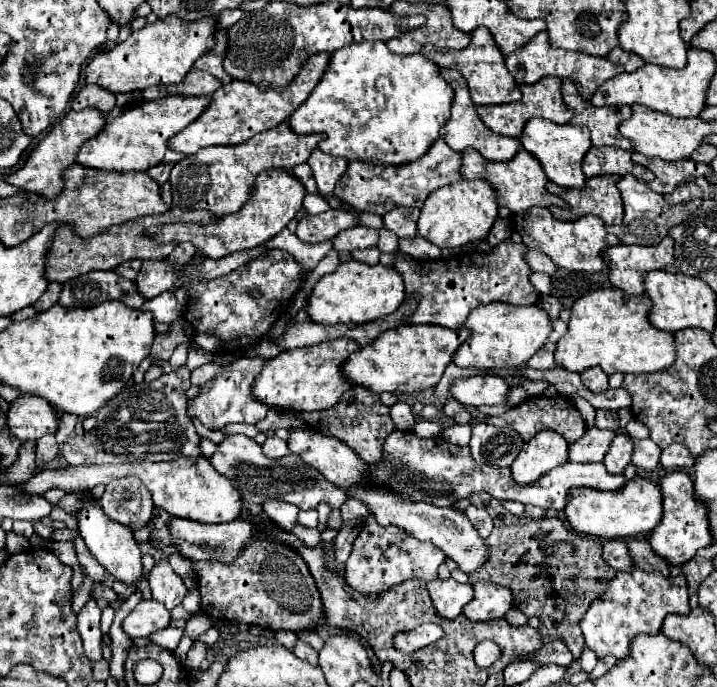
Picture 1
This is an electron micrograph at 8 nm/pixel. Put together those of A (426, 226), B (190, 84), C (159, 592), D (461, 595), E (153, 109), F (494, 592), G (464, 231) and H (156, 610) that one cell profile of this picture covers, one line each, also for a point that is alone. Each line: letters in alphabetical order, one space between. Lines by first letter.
A G
B
C
D
E
F
H

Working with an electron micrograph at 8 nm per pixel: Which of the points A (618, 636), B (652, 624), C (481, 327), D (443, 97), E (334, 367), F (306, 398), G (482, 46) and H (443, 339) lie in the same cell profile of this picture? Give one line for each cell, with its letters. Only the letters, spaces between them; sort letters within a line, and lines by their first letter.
A B
C
D
E F
G
H

